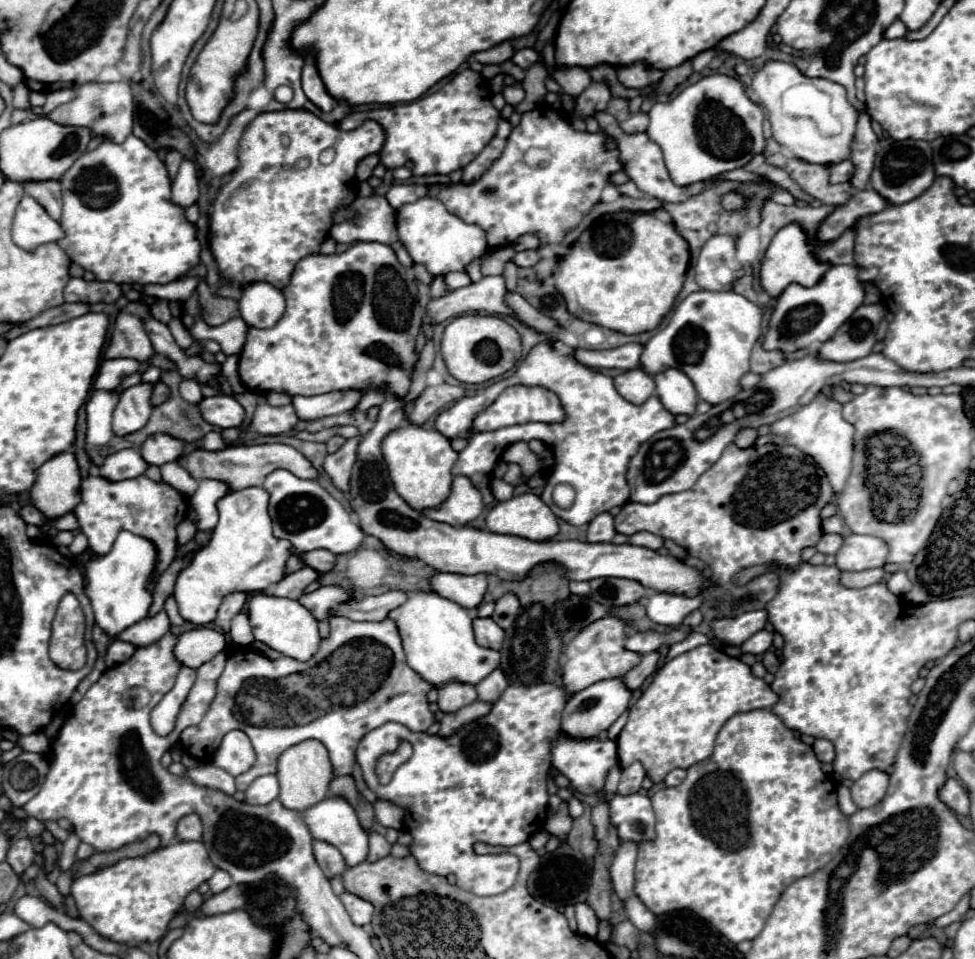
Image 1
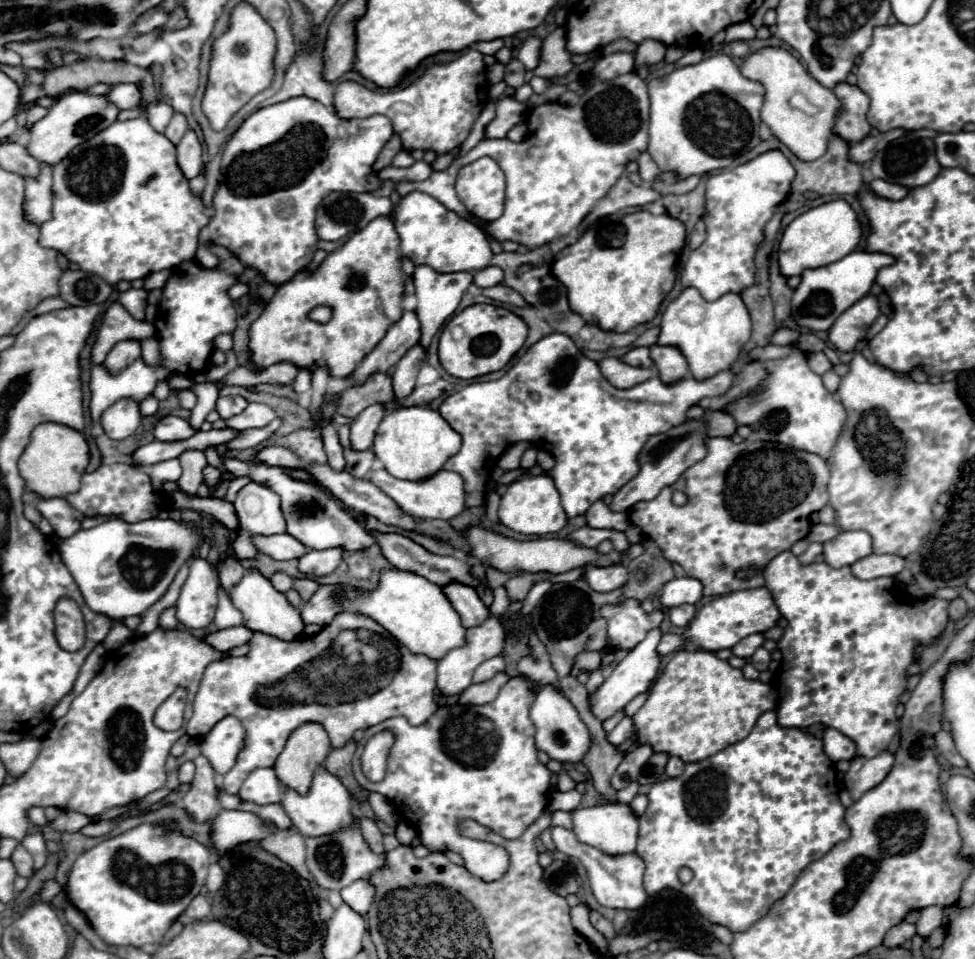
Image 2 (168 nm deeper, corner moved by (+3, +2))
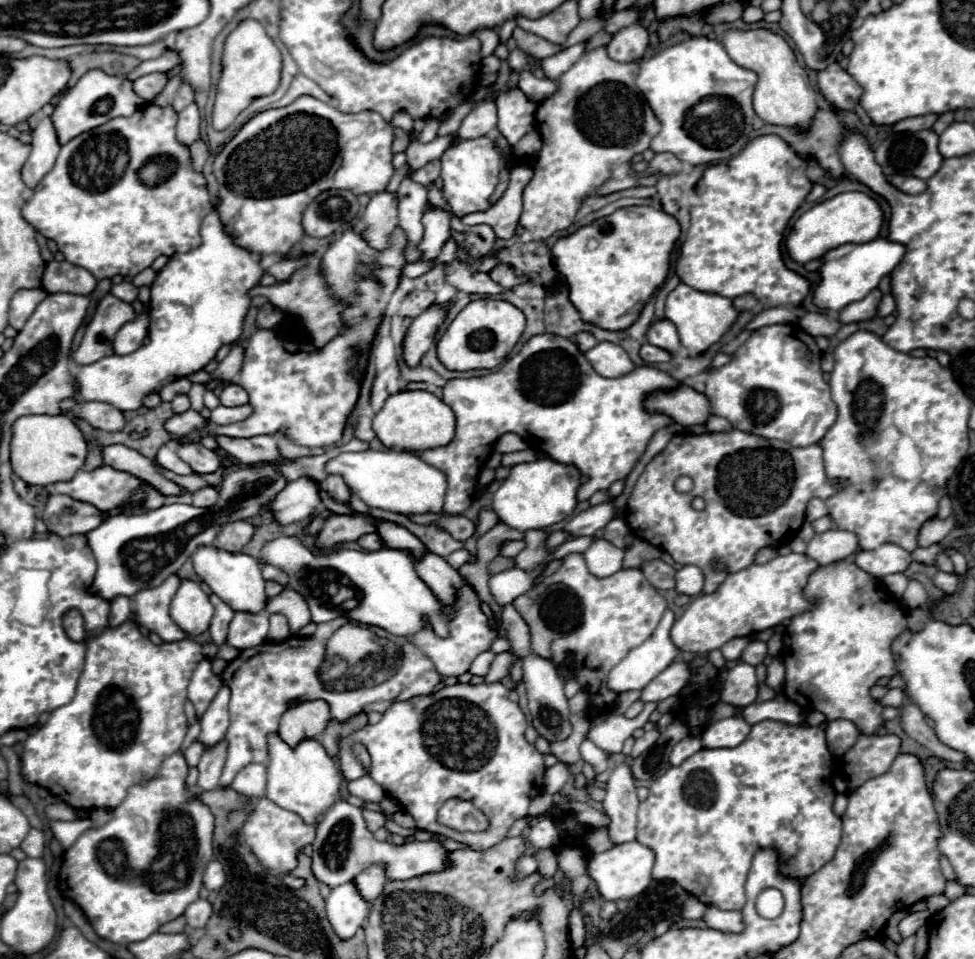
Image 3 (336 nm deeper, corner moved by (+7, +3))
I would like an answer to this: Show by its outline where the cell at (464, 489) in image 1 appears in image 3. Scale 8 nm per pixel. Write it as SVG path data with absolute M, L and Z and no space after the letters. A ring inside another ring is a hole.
M364 450L346 452L326 464L326 474L340 474L350 490L354 490L370 508L392 510L400 514L412 512L442 512L446 476L438 468L432 468L416 454L396 450Z

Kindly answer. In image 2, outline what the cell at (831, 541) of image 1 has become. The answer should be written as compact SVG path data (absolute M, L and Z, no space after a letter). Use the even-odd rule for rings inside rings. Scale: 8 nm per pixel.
M816 523L810 533L808 533L808 541L818 541L818 543L826 543L830 539L834 539L840 533L840 529L836 525L824 525L824 523Z

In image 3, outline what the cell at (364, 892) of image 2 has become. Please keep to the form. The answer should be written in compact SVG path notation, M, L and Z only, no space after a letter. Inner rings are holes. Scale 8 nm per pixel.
M378 864L366 868L364 872L360 872L354 878L354 884L356 884L360 896L364 900L368 900L368 902L372 902L372 900L378 898L378 894L382 892L382 888L384 888L386 882L388 882L388 878L384 876L384 868L378 866Z

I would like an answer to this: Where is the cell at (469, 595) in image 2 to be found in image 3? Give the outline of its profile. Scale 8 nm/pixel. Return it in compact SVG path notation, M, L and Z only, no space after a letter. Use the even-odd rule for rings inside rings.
M426 552L422 560L414 562L418 576L430 586L430 590L436 594L436 598L446 604L454 606L456 594L462 586L466 586L466 578L458 574L442 556L436 556L432 552Z

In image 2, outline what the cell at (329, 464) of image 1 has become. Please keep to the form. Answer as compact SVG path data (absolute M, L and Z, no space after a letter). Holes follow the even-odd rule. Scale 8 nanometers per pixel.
M374 403L374 405L366 407L354 419L354 423L350 425L350 441L352 441L354 449L362 451L362 449L372 447L372 441L374 441L374 435L376 435L376 429L378 429L382 417L384 417L384 405Z

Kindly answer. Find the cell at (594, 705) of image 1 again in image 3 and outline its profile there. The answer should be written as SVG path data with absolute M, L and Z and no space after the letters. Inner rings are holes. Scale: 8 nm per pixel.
M666 610L660 624L654 630L654 634L646 642L642 642L634 650L630 650L630 654L610 670L610 674L608 674L608 688L610 690L614 690L616 694L622 694L628 690L642 690L674 660L674 656L678 654L678 648L672 644L670 636L668 636L672 624L674 624L674 614L672 614L672 610Z

